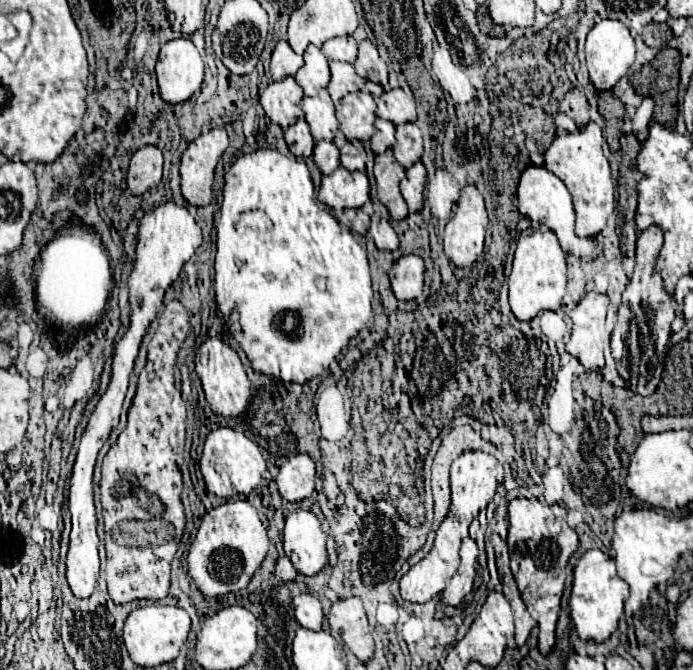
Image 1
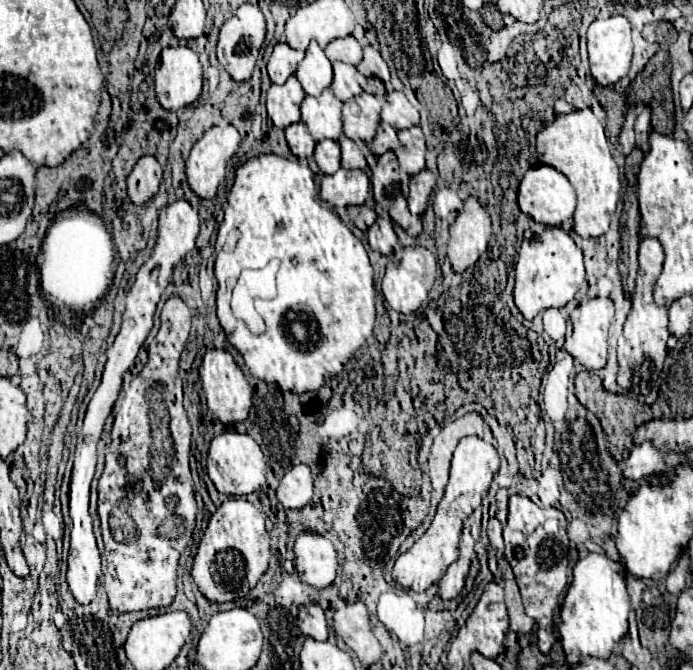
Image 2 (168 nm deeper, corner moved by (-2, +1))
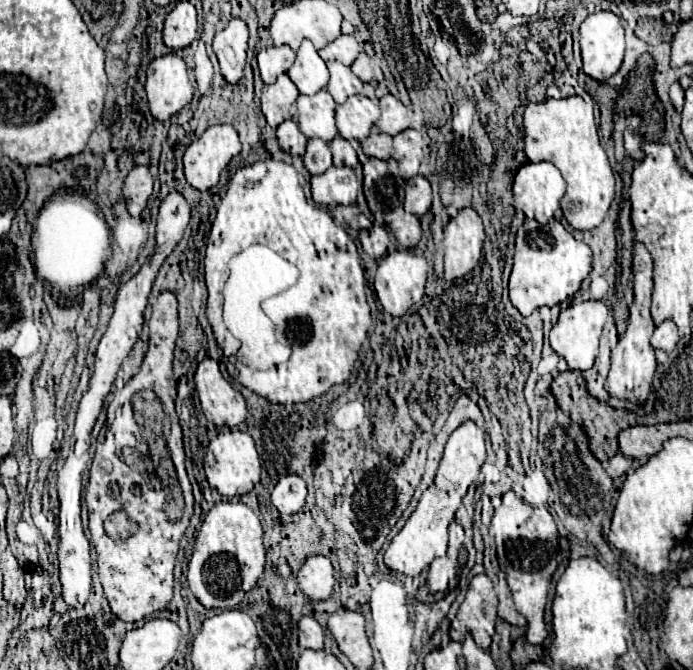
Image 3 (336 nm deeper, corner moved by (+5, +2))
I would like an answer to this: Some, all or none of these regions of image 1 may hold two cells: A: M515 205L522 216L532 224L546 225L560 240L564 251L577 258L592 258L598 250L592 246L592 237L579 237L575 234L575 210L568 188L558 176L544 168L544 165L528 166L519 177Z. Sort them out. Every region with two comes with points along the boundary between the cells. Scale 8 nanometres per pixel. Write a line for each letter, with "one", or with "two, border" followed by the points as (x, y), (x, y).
A: one

